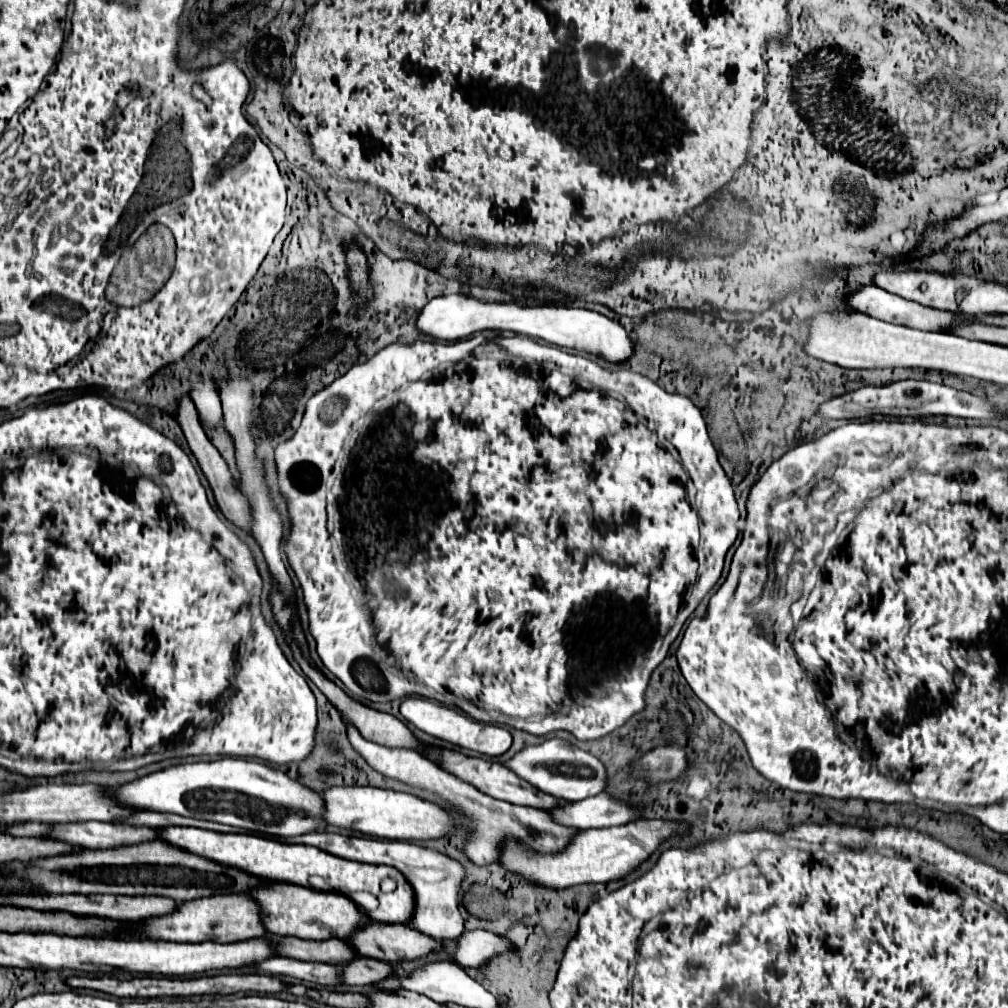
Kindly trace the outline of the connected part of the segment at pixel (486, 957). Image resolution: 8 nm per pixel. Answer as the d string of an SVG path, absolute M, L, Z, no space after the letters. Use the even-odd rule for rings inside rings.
M464 931L456 941L458 949L454 953L454 961L460 967L474 969L482 969L492 957L516 949L510 939L498 937L490 931Z

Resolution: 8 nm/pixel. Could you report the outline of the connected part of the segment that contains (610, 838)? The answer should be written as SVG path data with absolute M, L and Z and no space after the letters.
M638 819L622 827L586 829L580 831L564 851L550 855L526 853L518 841L512 841L504 849L500 865L532 883L554 889L580 883L610 883L624 879L634 869L638 869L662 845L662 839L670 839L674 831L678 831L678 827L674 827L674 823L662 823L662 819Z

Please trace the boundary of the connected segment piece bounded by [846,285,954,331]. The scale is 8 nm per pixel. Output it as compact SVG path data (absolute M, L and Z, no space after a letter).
M876 285L862 287L852 293L846 303L874 319L882 319L886 323L898 323L904 327L914 327L920 331L950 331L950 321L954 323L954 313L930 309L918 305L914 301L892 295Z

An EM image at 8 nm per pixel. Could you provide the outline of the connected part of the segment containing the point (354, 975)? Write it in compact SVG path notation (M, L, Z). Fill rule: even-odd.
M356 957L352 963L342 967L344 983L348 985L376 985L382 979L390 977L394 973L390 963L370 959L370 957Z

